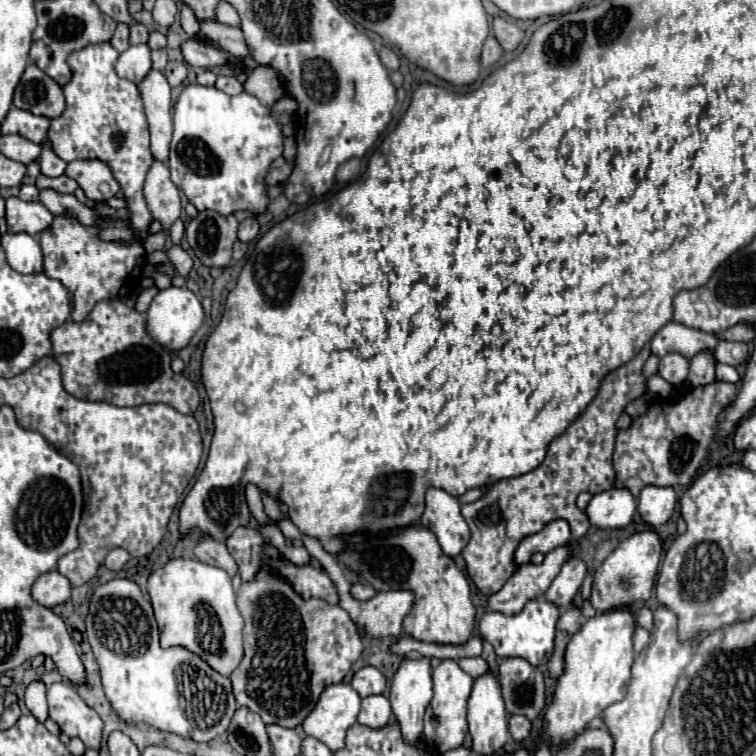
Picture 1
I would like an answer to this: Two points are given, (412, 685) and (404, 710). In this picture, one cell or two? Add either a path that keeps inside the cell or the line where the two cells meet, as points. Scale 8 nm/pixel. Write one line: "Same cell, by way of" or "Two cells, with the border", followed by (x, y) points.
Same cell, by way of (403, 698)

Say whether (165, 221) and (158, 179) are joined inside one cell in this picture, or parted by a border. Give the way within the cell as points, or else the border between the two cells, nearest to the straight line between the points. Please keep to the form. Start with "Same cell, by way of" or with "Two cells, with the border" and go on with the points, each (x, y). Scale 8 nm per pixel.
Same cell, by way of (156, 209)

